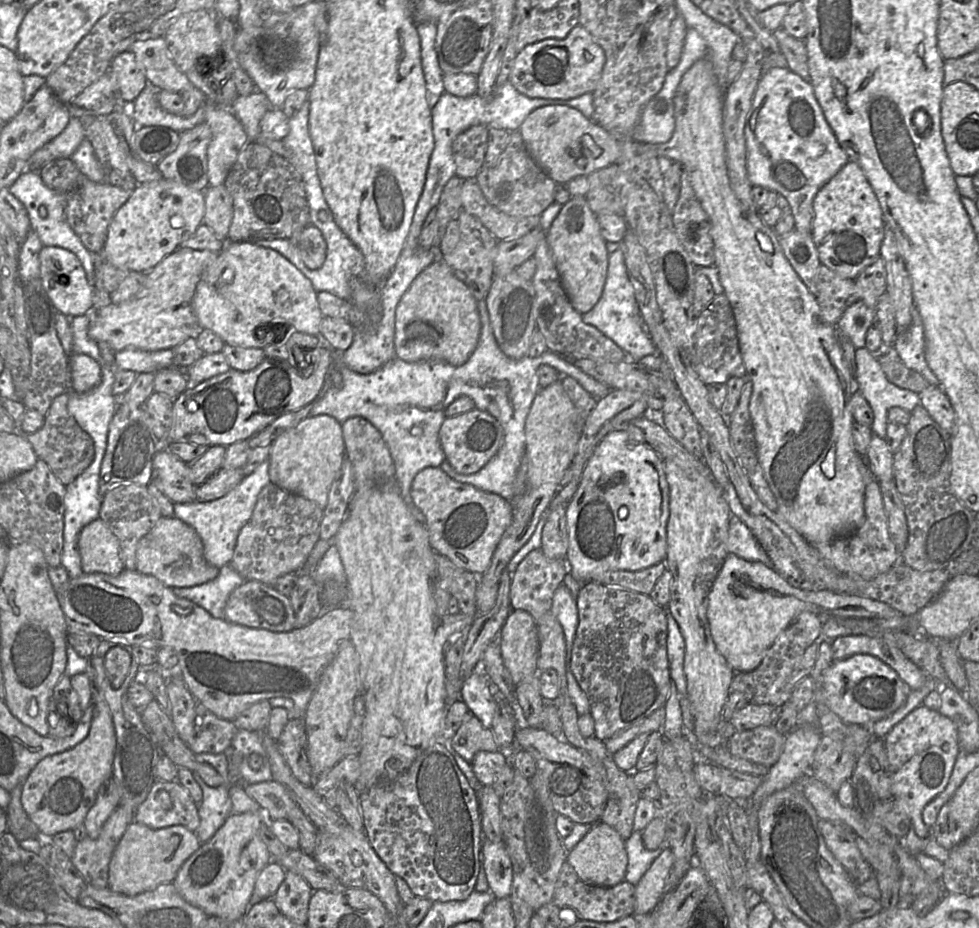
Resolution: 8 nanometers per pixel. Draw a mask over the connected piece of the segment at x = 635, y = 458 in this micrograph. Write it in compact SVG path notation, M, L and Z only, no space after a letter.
M624 429L606 435L585 464L578 488L566 507L566 561L574 579L587 583L606 571L639 571L663 562L667 552L669 499L663 459L647 445L632 440Z

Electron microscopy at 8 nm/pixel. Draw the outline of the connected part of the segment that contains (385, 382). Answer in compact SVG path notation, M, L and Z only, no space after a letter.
M333 350L334 364L342 376L342 387L331 387L326 394L314 401L310 417L326 414L333 417L339 423L351 417L359 416L367 419L381 434L385 441L395 466L395 480L398 484L400 494L409 506L414 517L424 523L424 516L413 505L410 489L417 473L427 467L439 467L445 460L444 452L439 442L439 429L444 421L445 409L455 399L466 394L474 394L476 390L468 385L471 382L463 377L462 373L454 373L459 366L453 366L442 361L417 361L406 362L394 358L379 369L368 374L359 374L350 370L341 361L343 351Z

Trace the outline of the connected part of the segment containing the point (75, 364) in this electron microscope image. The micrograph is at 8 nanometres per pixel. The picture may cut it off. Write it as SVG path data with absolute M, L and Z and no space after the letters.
M71 353L70 389L77 393L85 393L101 382L99 363L85 354Z

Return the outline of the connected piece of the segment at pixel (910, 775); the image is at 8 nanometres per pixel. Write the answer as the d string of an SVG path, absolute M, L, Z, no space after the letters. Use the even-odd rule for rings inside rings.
M923 705L912 710L884 737L892 798L909 815L919 838L929 835L923 819L925 806L941 793L951 776L960 747L953 720Z

